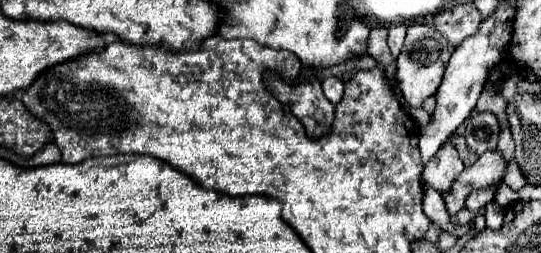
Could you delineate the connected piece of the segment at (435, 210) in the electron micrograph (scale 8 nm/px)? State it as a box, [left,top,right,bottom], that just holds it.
[423,188,473,236]

